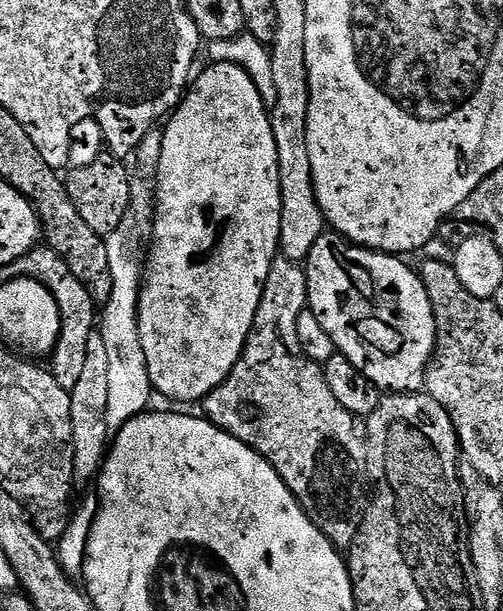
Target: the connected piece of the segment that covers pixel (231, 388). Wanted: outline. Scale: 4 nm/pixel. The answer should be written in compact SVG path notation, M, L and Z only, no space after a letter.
M277 259L268 276L264 297L256 315L256 326L248 337L244 353L234 370L202 401L203 415L229 432L242 443L250 445L259 456L265 456L276 467L280 477L293 494L304 494L304 478L292 474L292 458L300 450L290 440L289 423L294 420L294 404L298 386L308 386L308 396L314 400L314 374L300 374L304 364L298 360L298 348L306 348L300 337L300 315L310 304L310 276L292 260Z

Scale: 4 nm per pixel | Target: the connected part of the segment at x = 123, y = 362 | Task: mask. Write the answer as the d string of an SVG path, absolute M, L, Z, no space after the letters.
M124 231L111 232L104 240L110 258L112 286L100 314L100 334L111 353L107 423L114 430L119 430L127 421L147 411L151 405L149 402L154 397L146 352L142 348L140 336L139 305L144 277L144 249L142 250L138 233Z

